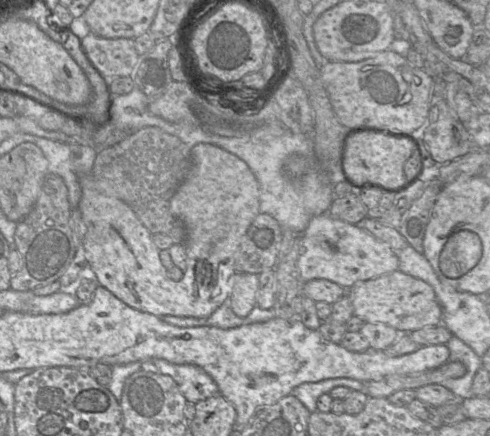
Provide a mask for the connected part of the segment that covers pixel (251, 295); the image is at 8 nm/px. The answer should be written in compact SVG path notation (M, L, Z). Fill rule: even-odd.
M237 273L231 284L228 297L232 311L239 317L246 317L257 305L259 277L256 274Z

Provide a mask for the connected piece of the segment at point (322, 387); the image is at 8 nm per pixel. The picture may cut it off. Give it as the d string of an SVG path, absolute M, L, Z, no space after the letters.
M342 377L303 383L295 387L290 394L299 399L312 414L317 411L317 400L322 394L327 394L333 388L341 386L357 391L365 389L364 382Z

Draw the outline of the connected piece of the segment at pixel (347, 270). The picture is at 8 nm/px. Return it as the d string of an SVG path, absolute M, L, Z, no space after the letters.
M330 214L314 216L300 237L298 270L302 283L325 279L345 289L357 282L367 281L398 270L399 258L386 243L368 233L361 225L354 225Z

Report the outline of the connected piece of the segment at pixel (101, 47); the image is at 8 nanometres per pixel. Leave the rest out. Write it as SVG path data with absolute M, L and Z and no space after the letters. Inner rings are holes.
M91 32L81 44L96 71L107 78L132 76L140 58L132 38L105 38Z

